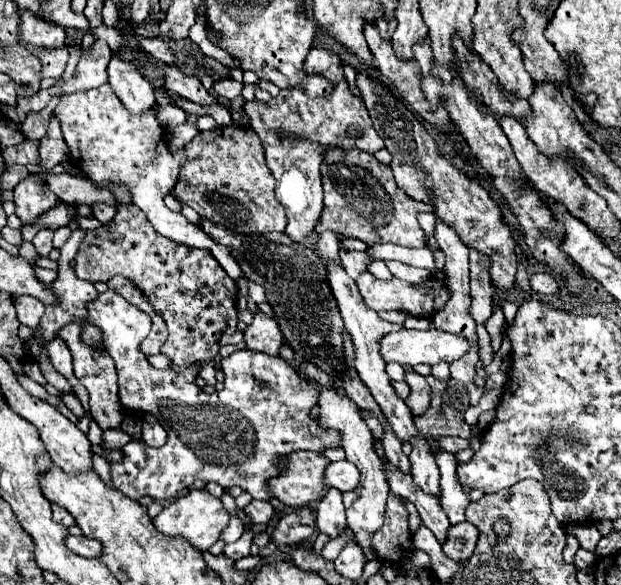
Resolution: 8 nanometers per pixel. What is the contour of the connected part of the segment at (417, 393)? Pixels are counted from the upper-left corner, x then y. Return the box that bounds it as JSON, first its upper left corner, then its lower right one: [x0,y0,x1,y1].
[405,372,431,416]

